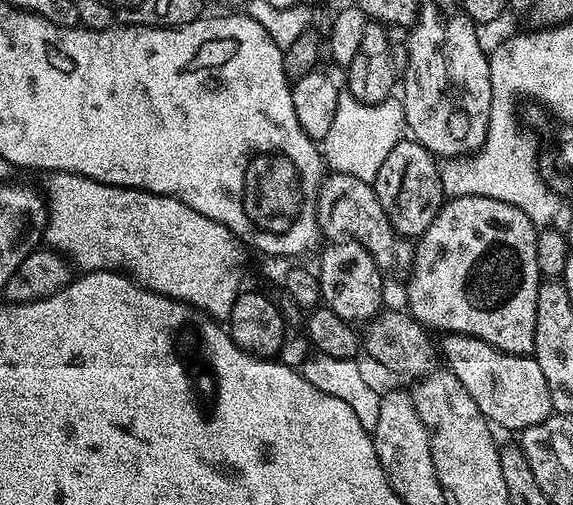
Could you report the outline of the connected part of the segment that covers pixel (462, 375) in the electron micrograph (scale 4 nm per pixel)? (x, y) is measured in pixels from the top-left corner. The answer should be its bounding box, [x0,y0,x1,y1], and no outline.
[441,333,551,431]

